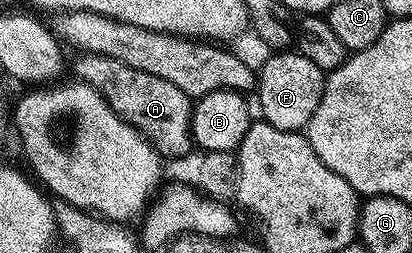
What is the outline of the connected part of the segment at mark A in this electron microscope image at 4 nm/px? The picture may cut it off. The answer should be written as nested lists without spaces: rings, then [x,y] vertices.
[[[90,53],[75,55],[73,71],[77,75],[74,76],[80,82],[95,88],[122,119],[126,119],[140,135],[149,140],[158,155],[166,160],[181,159],[189,150],[194,150],[195,144],[189,134],[189,126],[193,120],[193,103],[182,89],[140,69],[131,69],[131,65],[123,65],[123,61],[118,59]]]

